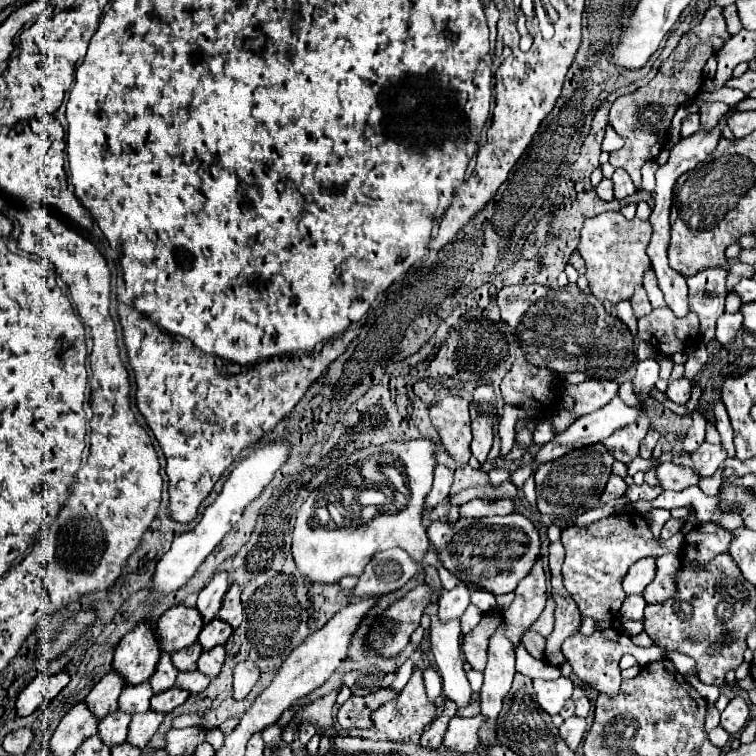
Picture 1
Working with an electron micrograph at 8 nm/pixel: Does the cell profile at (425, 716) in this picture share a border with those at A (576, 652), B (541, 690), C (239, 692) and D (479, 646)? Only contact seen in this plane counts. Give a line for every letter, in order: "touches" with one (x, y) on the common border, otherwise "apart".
A: apart
B: apart
C: apart
D: apart

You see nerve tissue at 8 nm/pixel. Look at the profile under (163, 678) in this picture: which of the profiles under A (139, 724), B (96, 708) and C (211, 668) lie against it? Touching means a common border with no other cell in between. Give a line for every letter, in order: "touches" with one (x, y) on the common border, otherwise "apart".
A: apart
B: apart
C: apart

